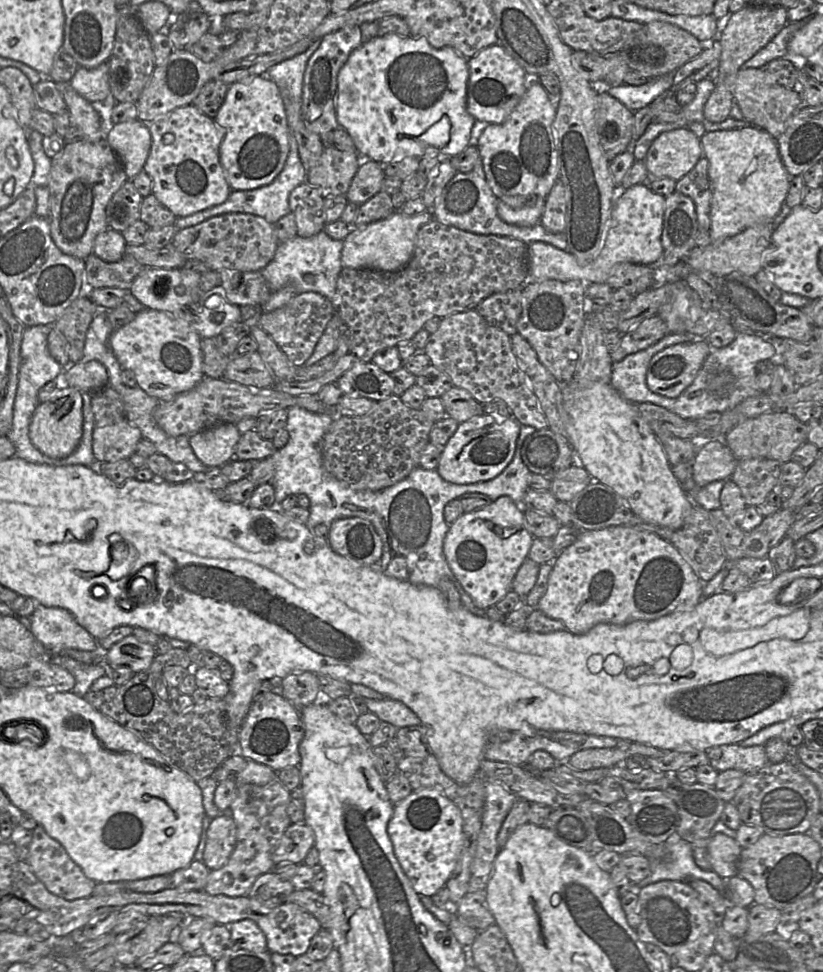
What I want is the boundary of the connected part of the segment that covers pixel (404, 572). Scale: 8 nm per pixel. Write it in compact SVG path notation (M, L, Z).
M299 406L288 408L285 429L289 434L289 440L284 447L276 450L272 456L268 457L274 464L275 469L271 484L275 490L276 504L281 504L290 495L305 494L310 500L310 516L305 525L311 530L319 524L330 526L335 520L342 518L358 517L370 521L383 542L383 555L378 568L384 574L415 585L430 587L438 587L440 580L443 578L454 580L455 576L444 555L444 541L450 527L444 517L444 508L451 500L460 499L471 493L484 494L491 501L502 496L508 496L520 510L526 511L524 497L529 489L529 478L532 473L522 461L521 447L524 440L531 435L532 426L521 426L516 442L516 450L511 462L497 477L491 480L459 485L445 481L437 470L425 470L417 467L404 480L391 487L379 491L362 491L353 489L346 483L339 481L324 467L320 442L334 419L330 413L331 411L313 413Z

